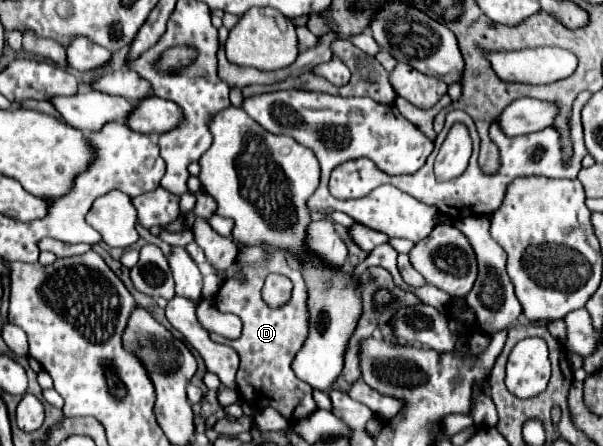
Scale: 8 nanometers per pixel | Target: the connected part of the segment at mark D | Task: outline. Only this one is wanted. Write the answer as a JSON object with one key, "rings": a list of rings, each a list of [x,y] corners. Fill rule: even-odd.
{"rings":[[[248,246],[248,250],[242,252],[242,256],[238,256],[238,264],[242,264],[244,278],[242,280],[226,278],[214,296],[214,304],[220,312],[232,312],[242,320],[242,324],[244,324],[242,336],[236,340],[230,340],[220,334],[210,334],[210,338],[220,344],[230,344],[238,352],[240,368],[236,374],[236,388],[240,392],[240,398],[246,404],[252,406],[254,410],[262,410],[262,408],[270,406],[270,408],[278,410],[290,424],[296,424],[300,420],[310,418],[318,410],[318,406],[312,398],[312,388],[306,382],[298,380],[294,376],[294,372],[290,370],[290,364],[292,364],[296,352],[302,348],[302,344],[308,336],[306,284],[302,280],[302,274],[286,264],[286,258],[282,256],[280,250],[266,256],[266,252],[262,252],[262,248]],[[270,272],[284,274],[294,284],[292,298],[282,308],[270,308],[260,296],[264,280]]]}

